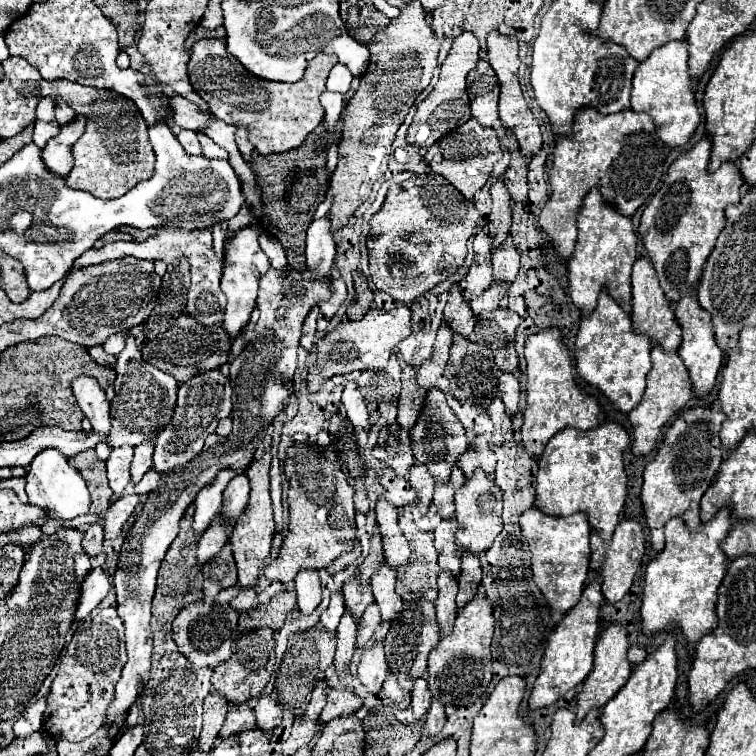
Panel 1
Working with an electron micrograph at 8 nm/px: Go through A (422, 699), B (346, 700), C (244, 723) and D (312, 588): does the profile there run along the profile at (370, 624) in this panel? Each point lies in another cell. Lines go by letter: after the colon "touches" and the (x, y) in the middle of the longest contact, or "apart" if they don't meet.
A: apart
B: apart
C: apart
D: apart

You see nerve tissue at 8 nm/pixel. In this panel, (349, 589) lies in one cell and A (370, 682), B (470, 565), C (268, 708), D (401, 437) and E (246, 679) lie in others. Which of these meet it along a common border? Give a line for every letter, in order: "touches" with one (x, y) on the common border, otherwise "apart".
A: apart
B: apart
C: apart
D: apart
E: apart

